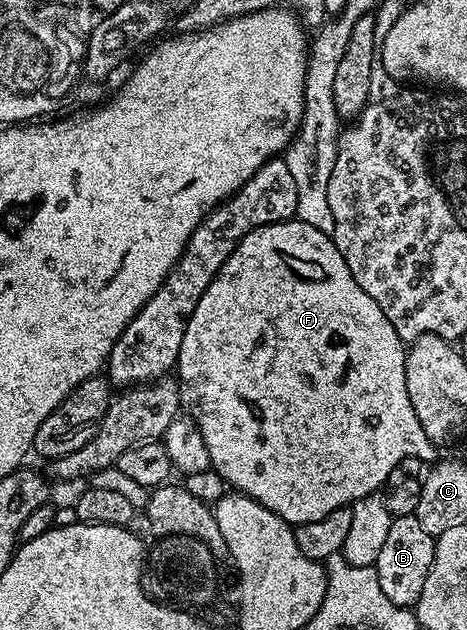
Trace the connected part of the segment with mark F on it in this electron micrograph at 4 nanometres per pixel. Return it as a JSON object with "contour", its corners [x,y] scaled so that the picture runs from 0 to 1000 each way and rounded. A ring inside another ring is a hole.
{"contour":[[[636,344],[615,348],[606,354],[578,354],[565,360],[552,360],[546,367],[535,367],[525,378],[505,389],[499,402],[473,421],[473,427],[465,433],[465,440],[456,440],[456,446],[448,452],[448,459],[439,459],[439,465],[430,471],[430,478],[422,478],[422,490],[413,490],[413,497],[400,511],[396,522],[396,535],[388,535],[388,560],[379,578],[379,606],[383,611],[383,638],[390,651],[398,654],[407,665],[418,670],[422,681],[430,681],[430,694],[439,694],[439,713],[448,713],[448,732],[463,751],[473,756],[478,765],[488,775],[501,776],[510,784],[529,786],[537,792],[550,794],[559,802],[567,802],[572,808],[585,814],[593,814],[593,821],[602,821],[610,829],[638,833],[642,830],[660,830],[662,827],[687,827],[687,821],[696,821],[704,814],[713,814],[732,805],[749,805],[754,798],[764,797],[773,789],[784,786],[801,786],[827,767],[833,751],[854,746],[859,732],[867,725],[897,725],[908,738],[923,738],[936,729],[936,710],[910,690],[910,683],[901,678],[893,657],[884,652],[882,638],[876,633],[876,622],[869,616],[869,567],[874,552],[867,549],[859,535],[850,535],[850,522],[842,522],[833,503],[824,503],[824,497],[816,497],[816,484],[807,484],[807,478],[799,478],[799,471],[790,471],[790,465],[782,465],[782,459],[773,459],[773,452],[764,452],[764,446],[756,440],[756,433],[747,433],[747,421],[739,421],[739,408],[730,408],[730,402],[722,395],[717,381],[707,373],[687,370],[687,363],[670,363],[670,357],[647,354]]]}

